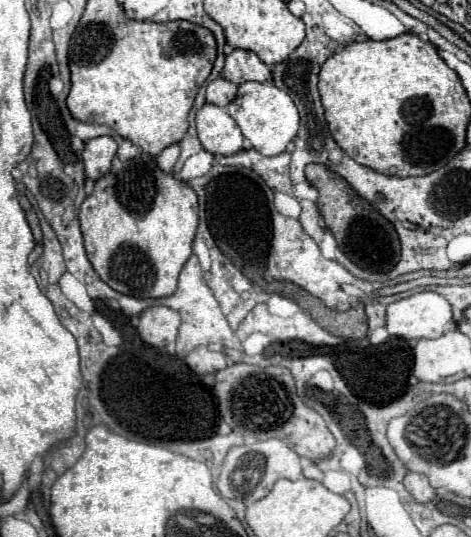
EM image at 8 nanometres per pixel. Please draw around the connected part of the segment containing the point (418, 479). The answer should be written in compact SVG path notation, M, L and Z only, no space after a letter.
M409 472L409 474L403 478L403 482L405 482L407 492L409 492L417 502L429 502L429 500L435 498L435 488L429 484L427 476Z

